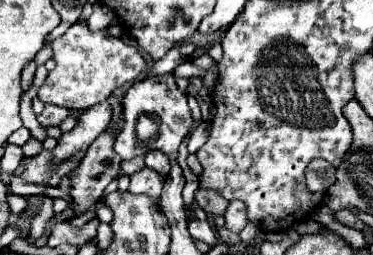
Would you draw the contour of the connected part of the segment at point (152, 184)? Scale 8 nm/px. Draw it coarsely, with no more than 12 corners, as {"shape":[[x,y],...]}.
{"shape":[[143,168],[131,176],[129,192],[159,202],[161,174]]}

